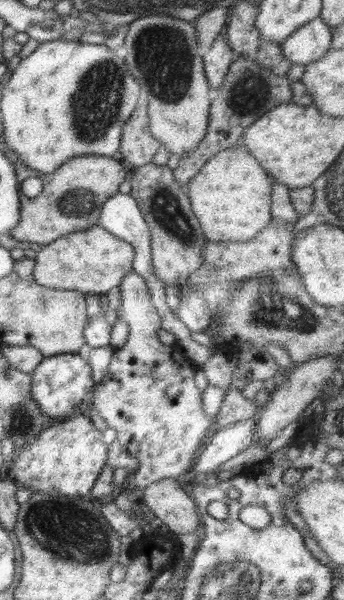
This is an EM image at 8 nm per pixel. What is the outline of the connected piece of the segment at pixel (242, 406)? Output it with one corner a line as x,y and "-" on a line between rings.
232,387
226,392
223,405
213,419
213,432
237,422
255,418
258,413
257,404
245,398
241,390

